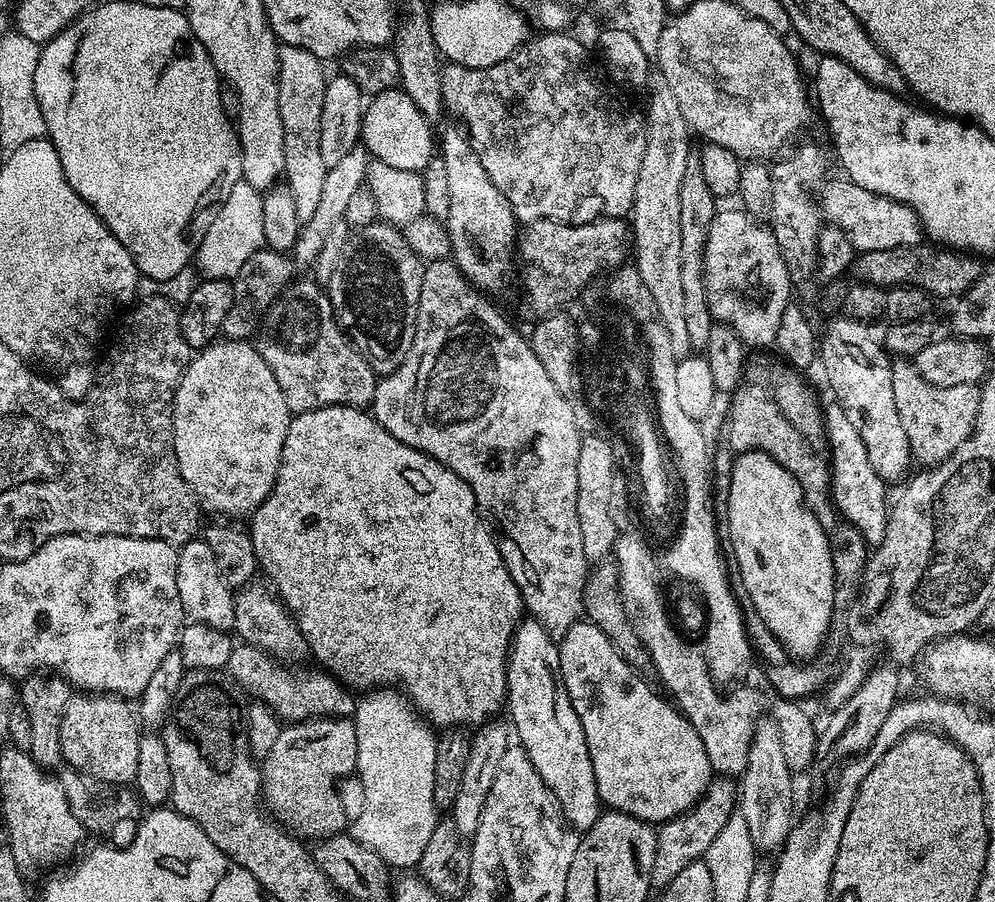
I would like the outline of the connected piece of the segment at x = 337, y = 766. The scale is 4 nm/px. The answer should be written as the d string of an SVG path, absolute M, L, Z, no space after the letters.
M317 718L281 727L270 754L262 757L260 794L263 807L285 832L292 833L301 841L319 842L327 840L329 836L341 835L349 827L350 816L349 813L344 813L344 804L336 793L336 780L342 779L343 776L351 777L355 773L357 754L358 734L351 719Z

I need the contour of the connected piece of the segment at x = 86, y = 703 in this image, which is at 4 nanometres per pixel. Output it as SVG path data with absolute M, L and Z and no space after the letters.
M76 694L73 695L70 706L66 706L66 714L62 720L62 730L58 734L60 752L64 755L64 764L86 774L101 784L131 785L138 774L138 748L142 735L142 725L137 709L132 708L127 699L111 694Z

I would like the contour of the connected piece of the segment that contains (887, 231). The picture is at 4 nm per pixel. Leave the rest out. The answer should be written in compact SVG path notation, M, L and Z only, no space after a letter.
M829 178L826 220L841 228L860 254L878 254L882 250L894 250L894 246L910 246L922 240L920 219L910 205L891 200L889 196L874 194L847 178Z

